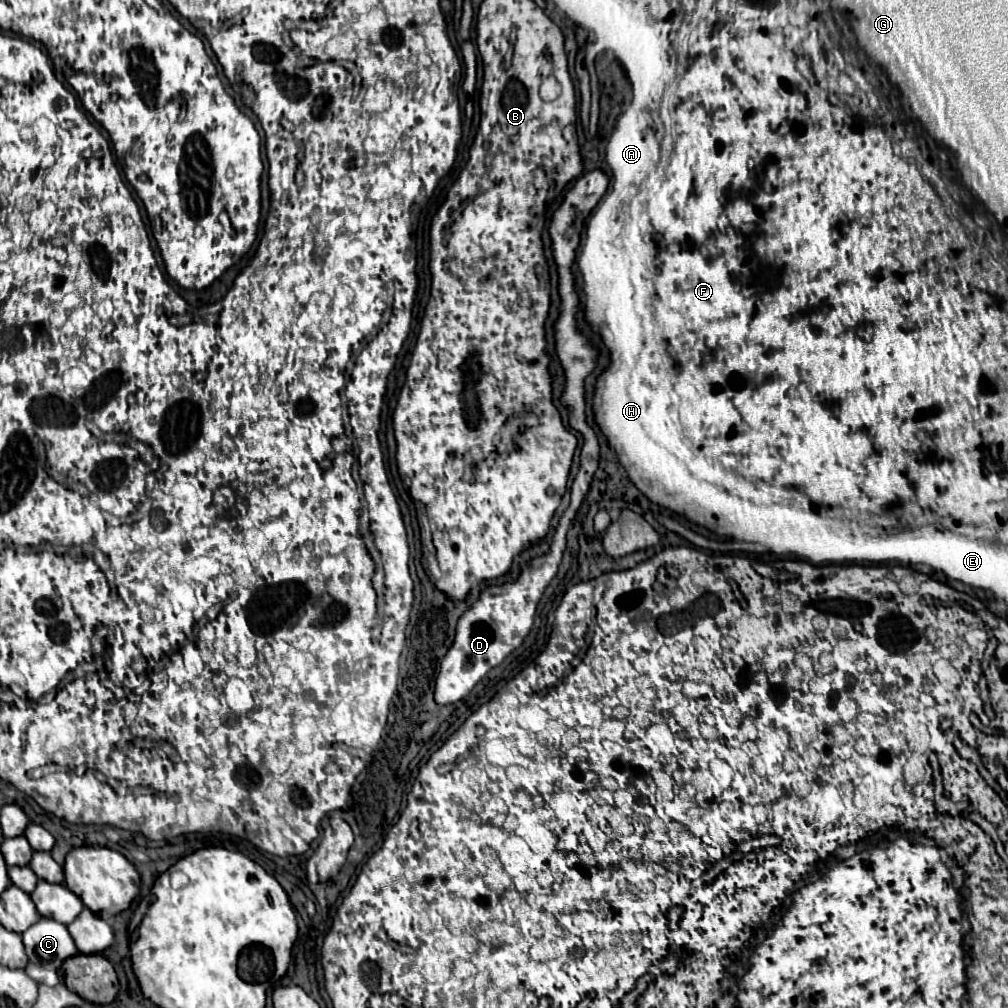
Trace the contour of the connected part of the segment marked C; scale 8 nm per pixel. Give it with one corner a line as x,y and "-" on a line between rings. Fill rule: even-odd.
40,918
22,934
22,938
30,962
42,968
58,970
66,958
78,952
66,926
50,918

